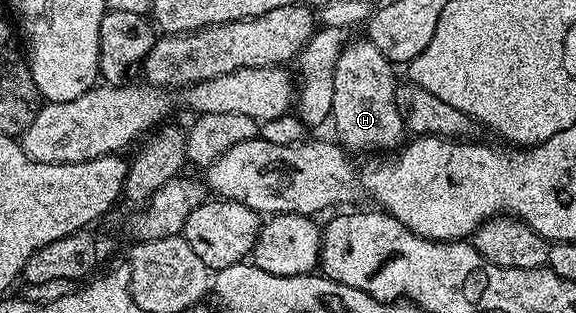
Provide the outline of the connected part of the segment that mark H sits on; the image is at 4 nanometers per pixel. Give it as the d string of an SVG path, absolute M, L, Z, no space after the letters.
M367 37L349 41L341 50L333 70L330 122L336 125L335 137L345 150L392 152L405 141L404 117L398 112L396 103L398 79L392 70L395 70L393 63Z

